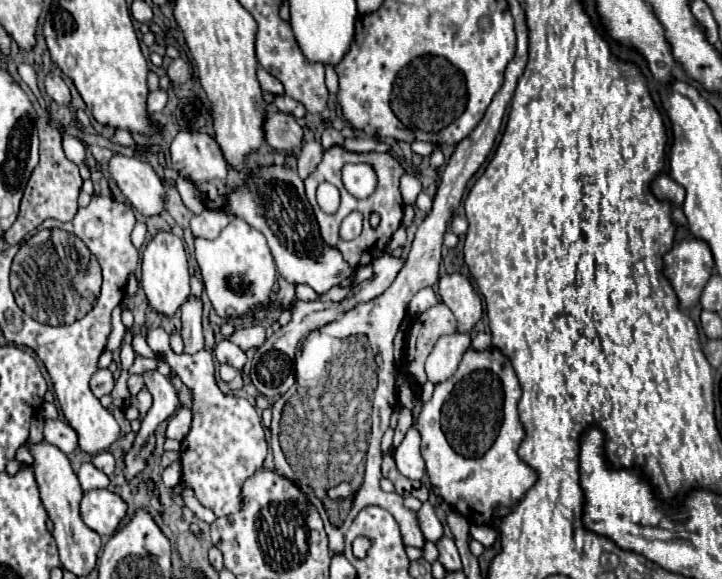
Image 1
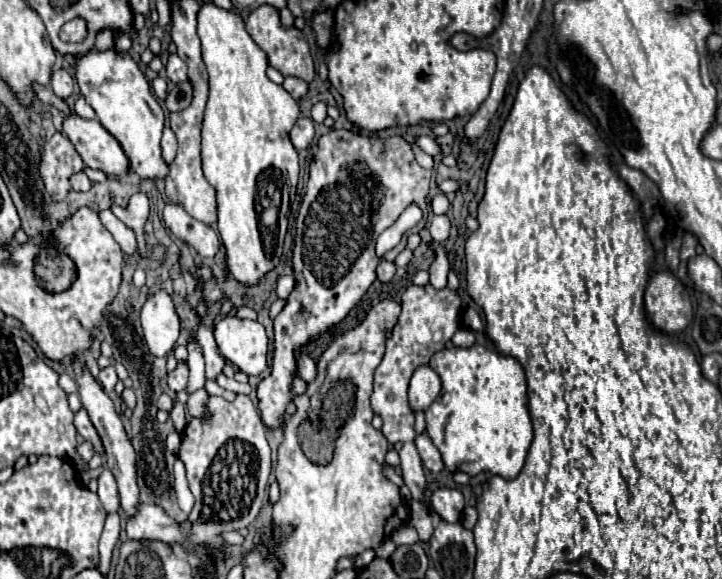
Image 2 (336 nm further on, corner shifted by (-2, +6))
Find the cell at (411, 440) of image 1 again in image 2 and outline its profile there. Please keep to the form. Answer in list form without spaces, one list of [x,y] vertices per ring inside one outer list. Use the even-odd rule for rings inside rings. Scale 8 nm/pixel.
[[[418,434],[414,442],[416,442],[416,448],[418,448],[418,454],[422,458],[424,468],[428,468],[430,472],[440,472],[444,468],[444,464],[440,458],[440,452],[434,448],[432,440],[426,434]]]

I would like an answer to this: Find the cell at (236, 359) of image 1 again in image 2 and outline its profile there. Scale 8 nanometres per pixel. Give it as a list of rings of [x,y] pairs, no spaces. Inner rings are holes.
[[[228,314],[216,322],[214,338],[222,356],[240,372],[258,376],[266,370],[268,336],[260,322]]]

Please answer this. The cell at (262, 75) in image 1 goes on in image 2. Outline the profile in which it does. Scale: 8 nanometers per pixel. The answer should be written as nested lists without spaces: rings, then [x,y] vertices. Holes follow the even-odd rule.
[[[288,76],[286,80],[284,80],[284,90],[292,96],[292,98],[302,98],[306,92],[308,92],[308,84],[304,82],[304,80],[300,80],[300,78],[294,78],[294,76]]]

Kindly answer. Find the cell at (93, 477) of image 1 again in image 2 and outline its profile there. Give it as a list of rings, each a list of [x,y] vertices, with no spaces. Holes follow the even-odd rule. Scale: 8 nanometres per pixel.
[[[104,468],[102,474],[98,476],[98,496],[106,512],[116,512],[120,506],[120,496],[118,496],[118,484],[114,480],[114,474]]]

